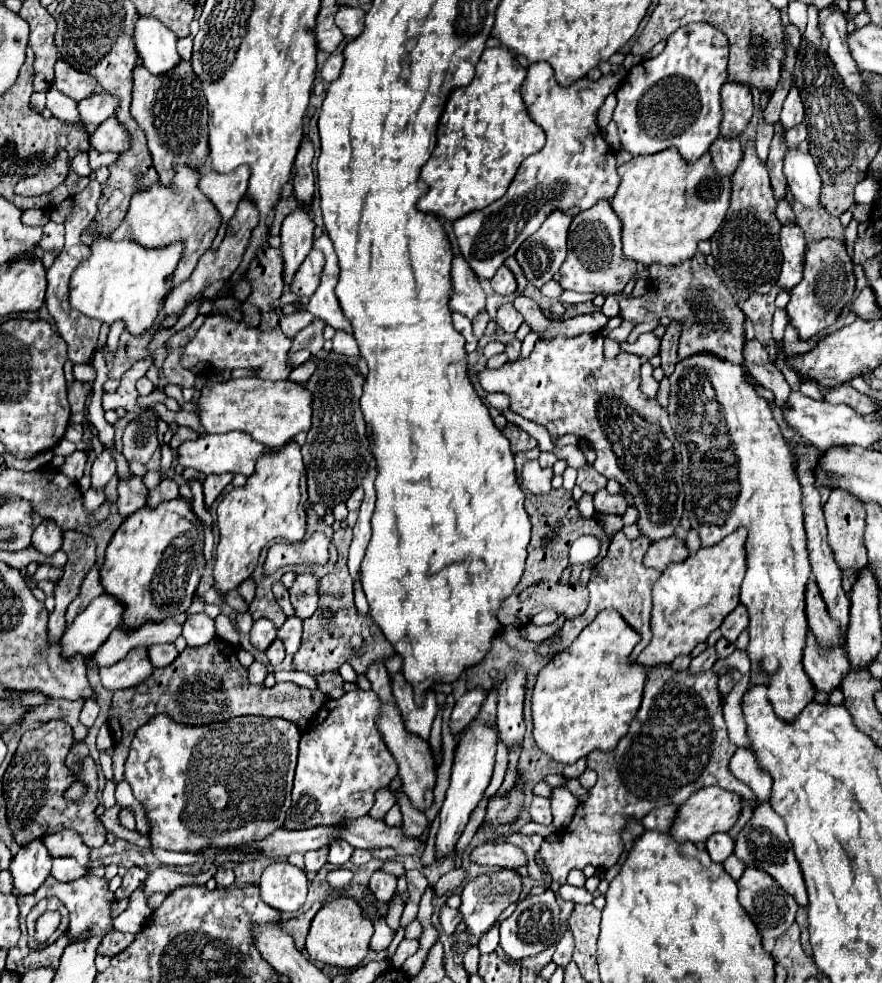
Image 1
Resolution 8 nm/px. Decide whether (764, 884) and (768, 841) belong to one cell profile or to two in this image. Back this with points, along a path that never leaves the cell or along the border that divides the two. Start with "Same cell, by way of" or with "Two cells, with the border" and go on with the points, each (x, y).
Two cells, with the border (747, 866), (760, 869), (760, 871), (765, 871), (768, 875), (771, 875), (776, 880), (776, 883), (796, 900), (799, 906)

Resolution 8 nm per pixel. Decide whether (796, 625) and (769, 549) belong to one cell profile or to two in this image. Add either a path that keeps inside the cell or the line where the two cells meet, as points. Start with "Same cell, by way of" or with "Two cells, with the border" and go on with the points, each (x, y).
Same cell, by way of (783, 586)

